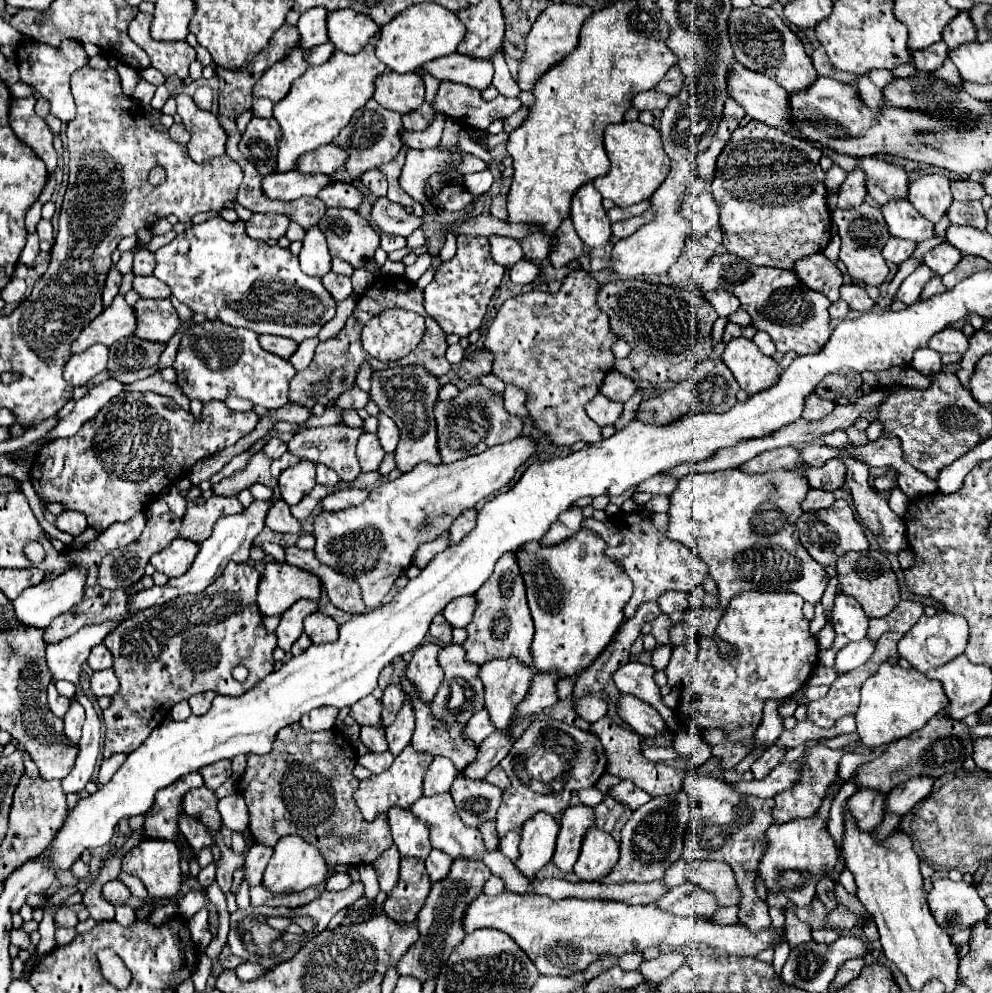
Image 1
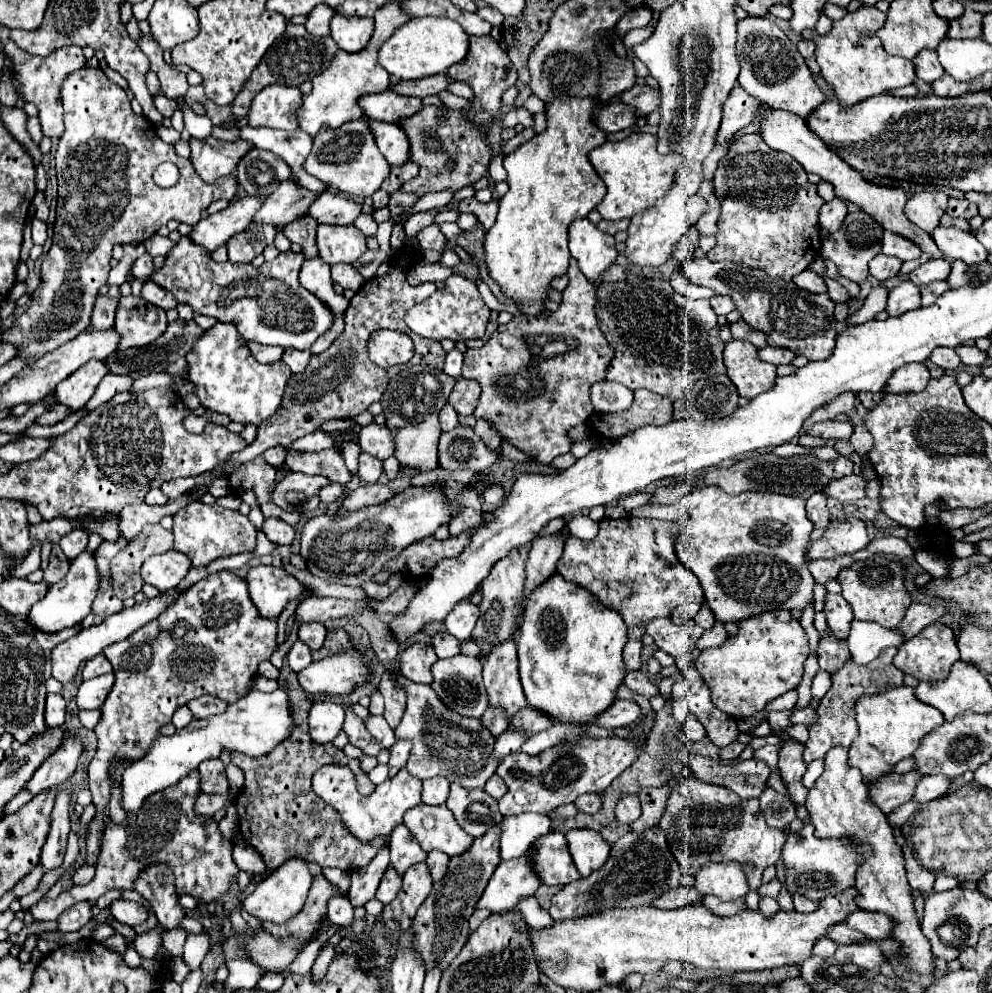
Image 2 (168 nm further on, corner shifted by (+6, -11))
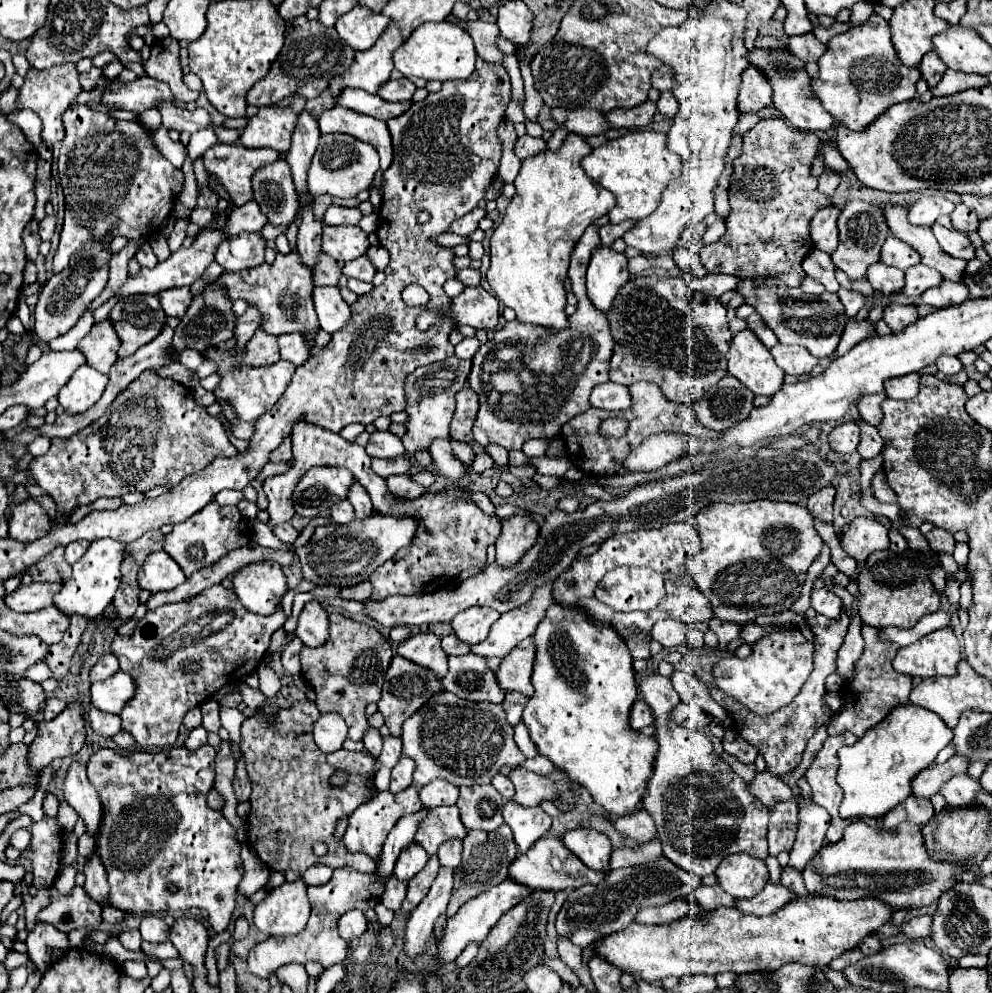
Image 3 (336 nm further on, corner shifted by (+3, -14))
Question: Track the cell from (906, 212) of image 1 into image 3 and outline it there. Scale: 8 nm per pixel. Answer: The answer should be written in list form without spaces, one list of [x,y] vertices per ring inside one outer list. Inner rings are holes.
[[[889,236],[881,248],[881,262],[885,262],[887,266],[895,266],[899,270],[907,270],[919,264],[921,258],[909,244],[901,242],[899,238]]]

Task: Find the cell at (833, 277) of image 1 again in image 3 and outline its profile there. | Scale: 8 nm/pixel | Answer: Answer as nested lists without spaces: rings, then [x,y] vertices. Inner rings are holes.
[[[807,276],[807,278],[803,278],[803,282],[801,282],[801,290],[803,290],[805,294],[823,294],[823,292],[825,292],[825,286]]]

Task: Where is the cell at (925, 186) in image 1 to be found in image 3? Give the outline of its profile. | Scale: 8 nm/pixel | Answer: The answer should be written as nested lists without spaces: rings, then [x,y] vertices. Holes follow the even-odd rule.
[[[923,196],[909,208],[909,222],[917,226],[933,226],[933,222],[943,216],[951,214],[955,204],[943,196]]]

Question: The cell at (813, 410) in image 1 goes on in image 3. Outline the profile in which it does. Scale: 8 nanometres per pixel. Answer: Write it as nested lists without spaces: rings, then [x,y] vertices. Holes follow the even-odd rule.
[[[845,422],[837,428],[833,428],[833,432],[829,434],[829,446],[835,452],[855,452],[859,442],[859,426],[857,422]]]

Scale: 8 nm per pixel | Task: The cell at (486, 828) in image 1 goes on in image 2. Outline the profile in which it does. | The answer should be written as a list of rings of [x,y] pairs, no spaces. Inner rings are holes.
[[[494,825],[486,835],[476,837],[472,847],[468,847],[462,855],[454,855],[450,859],[446,875],[434,883],[430,895],[418,909],[412,929],[416,933],[416,951],[422,955],[426,969],[432,969],[436,965],[446,969],[464,947],[468,937],[468,919],[474,913],[478,899],[482,897],[482,891],[486,889],[490,875],[500,863],[498,835],[500,835],[500,825]]]

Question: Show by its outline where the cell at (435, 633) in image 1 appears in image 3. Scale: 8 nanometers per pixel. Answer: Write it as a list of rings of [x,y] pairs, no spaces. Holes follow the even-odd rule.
[[[455,634],[445,636],[445,638],[441,640],[441,646],[443,646],[443,652],[445,652],[447,656],[461,656],[461,654],[467,654],[467,652],[471,650],[465,642],[457,640]]]

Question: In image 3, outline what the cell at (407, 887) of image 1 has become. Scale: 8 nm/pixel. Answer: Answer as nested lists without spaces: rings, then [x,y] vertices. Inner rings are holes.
[[[431,856],[427,866],[409,880],[407,898],[403,900],[403,906],[401,906],[401,912],[405,916],[409,916],[419,906],[419,902],[427,896],[433,880],[437,878],[437,872],[439,872],[439,860],[437,860],[437,856]]]

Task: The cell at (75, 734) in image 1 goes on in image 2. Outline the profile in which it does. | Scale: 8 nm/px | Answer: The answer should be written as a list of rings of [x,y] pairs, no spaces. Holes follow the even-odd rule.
[[[66,733],[62,747],[56,753],[52,753],[40,765],[40,769],[24,785],[24,789],[30,791],[32,795],[38,795],[42,791],[48,791],[48,789],[54,789],[54,787],[62,785],[74,773],[78,757],[80,757],[80,751],[82,751],[80,739],[78,737],[70,737],[70,733]]]

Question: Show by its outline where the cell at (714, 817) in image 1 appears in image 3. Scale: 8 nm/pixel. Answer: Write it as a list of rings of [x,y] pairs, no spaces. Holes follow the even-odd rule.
[[[651,674],[641,682],[641,692],[657,714],[659,752],[643,804],[655,820],[663,856],[699,878],[713,874],[719,862],[729,854],[747,852],[753,858],[765,860],[769,856],[769,808],[751,796],[745,788],[745,780],[715,756],[711,740],[703,732],[691,732],[667,720],[667,714],[679,704],[679,694],[673,690],[669,678]]]

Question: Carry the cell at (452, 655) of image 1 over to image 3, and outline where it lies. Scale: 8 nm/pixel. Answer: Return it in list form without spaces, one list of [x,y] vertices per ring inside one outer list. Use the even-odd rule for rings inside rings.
[[[477,654],[449,656],[449,672],[441,680],[447,692],[471,702],[503,702],[505,692],[497,686],[495,674],[487,668],[485,658]]]

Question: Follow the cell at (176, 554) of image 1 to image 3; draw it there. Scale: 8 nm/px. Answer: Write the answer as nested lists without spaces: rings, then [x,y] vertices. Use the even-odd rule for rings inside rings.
[[[165,550],[149,554],[137,576],[139,586],[149,592],[171,590],[185,582],[185,578],[187,576],[181,570],[181,566],[177,566],[177,562]]]

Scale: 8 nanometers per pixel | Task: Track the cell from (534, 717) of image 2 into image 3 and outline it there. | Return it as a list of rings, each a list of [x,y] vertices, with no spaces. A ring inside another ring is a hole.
[[[519,722],[519,724],[515,726],[515,742],[517,742],[517,746],[521,748],[521,752],[523,752],[527,758],[533,758],[533,756],[537,754],[537,746],[533,744],[533,740],[531,740],[531,736],[529,736],[529,730],[527,730],[527,726],[525,726],[523,722]]]

